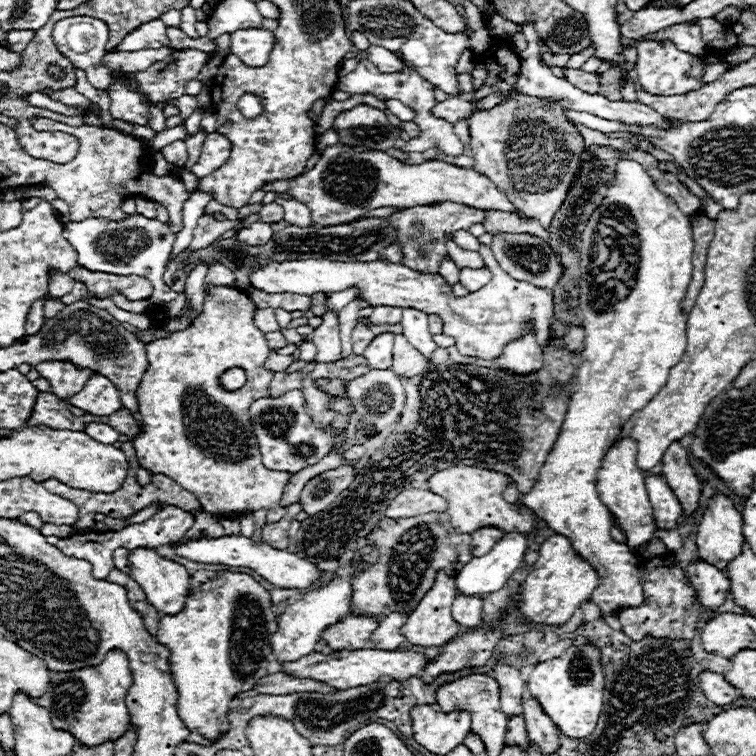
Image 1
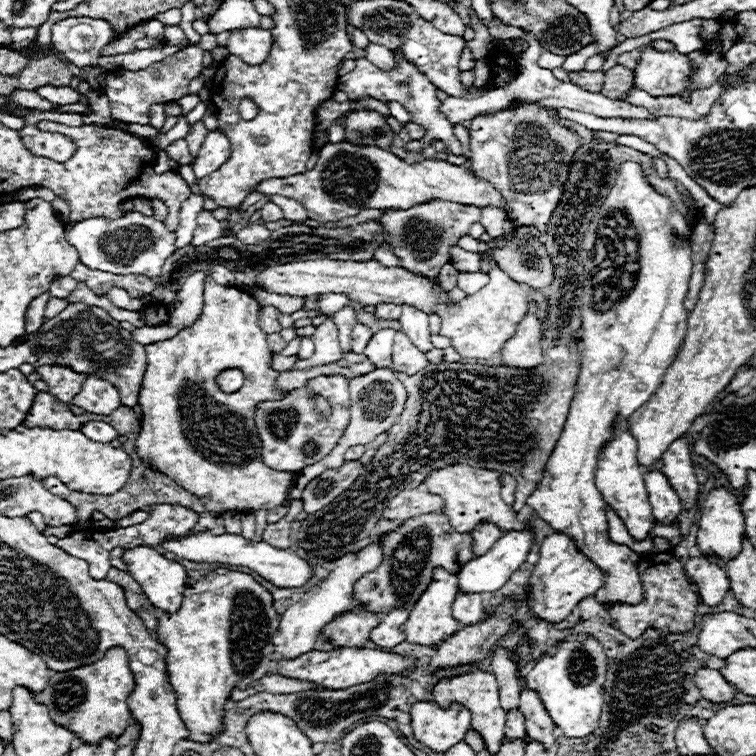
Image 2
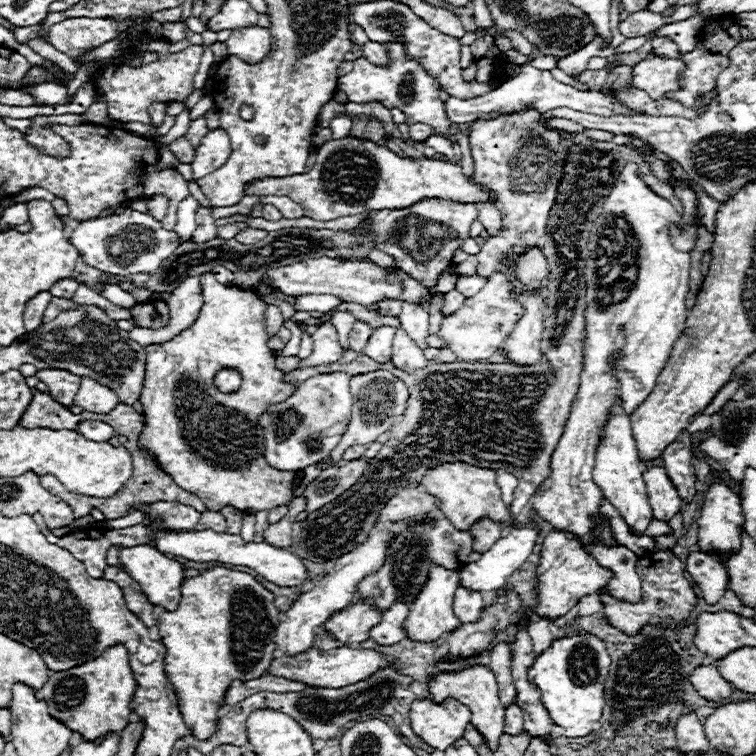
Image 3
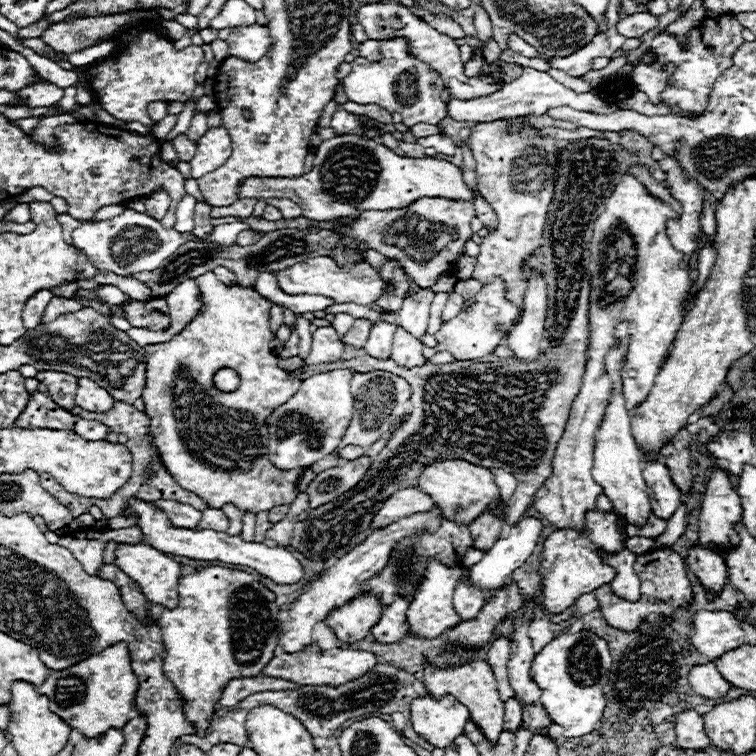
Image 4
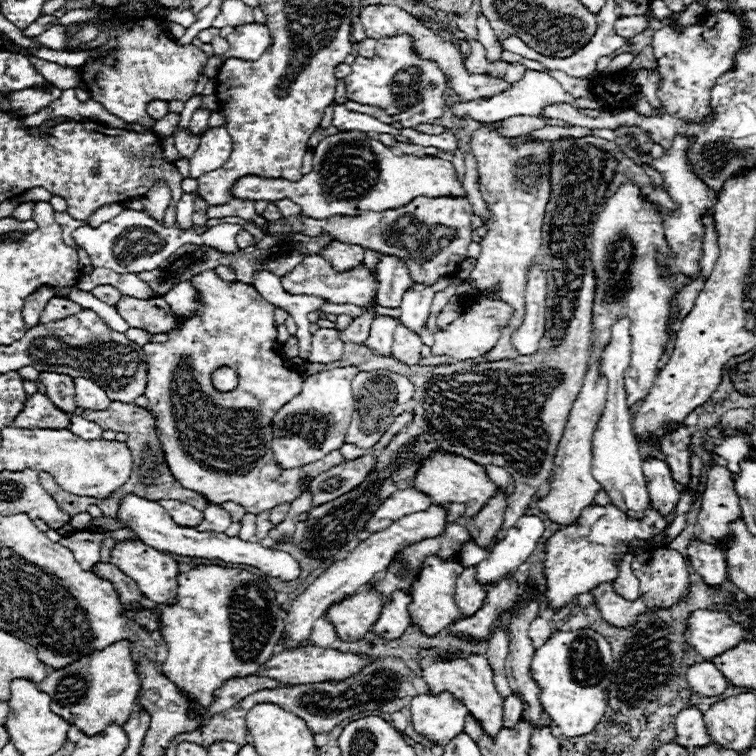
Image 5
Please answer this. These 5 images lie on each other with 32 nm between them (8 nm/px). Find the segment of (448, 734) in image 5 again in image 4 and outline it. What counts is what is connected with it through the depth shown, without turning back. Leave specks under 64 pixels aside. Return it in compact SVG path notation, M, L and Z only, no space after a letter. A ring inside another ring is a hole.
M432 696L414 698L410 706L410 720L416 734L436 748L446 748L454 738L464 734L470 712L452 696L434 700Z

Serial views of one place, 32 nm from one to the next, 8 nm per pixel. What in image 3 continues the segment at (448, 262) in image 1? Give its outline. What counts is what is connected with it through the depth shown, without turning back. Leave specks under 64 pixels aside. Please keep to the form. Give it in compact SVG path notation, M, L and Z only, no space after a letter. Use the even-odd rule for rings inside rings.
M448 266L446 270L444 270L444 274L438 278L436 286L434 286L434 290L436 292L450 292L452 288L456 288L456 278L458 278L458 274Z

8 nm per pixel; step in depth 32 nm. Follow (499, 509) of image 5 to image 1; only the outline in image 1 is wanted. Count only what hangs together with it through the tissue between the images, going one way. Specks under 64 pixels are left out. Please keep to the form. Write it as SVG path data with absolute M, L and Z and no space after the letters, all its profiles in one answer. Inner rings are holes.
M486 526L486 528L474 530L472 532L472 554L474 556L488 554L502 536L504 536L504 532L494 528L494 526Z

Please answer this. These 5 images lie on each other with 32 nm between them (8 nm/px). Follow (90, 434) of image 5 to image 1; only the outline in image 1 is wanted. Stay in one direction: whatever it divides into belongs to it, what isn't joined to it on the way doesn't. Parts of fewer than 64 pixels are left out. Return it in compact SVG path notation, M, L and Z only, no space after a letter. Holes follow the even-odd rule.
M92 422L92 426L86 430L92 438L96 438L96 440L100 440L100 442L106 442L106 444L114 444L114 442L118 442L118 438L120 438L120 434L118 432L114 432L110 426L106 426L106 424L102 424L102 422Z

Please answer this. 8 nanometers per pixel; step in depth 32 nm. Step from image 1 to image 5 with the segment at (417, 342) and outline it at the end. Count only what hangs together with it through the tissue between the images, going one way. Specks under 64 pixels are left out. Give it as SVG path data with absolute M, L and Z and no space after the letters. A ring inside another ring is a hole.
M412 284L402 298L398 322L408 330L412 330L414 334L420 334L422 328L426 326L432 298L434 298L434 290L430 286Z

